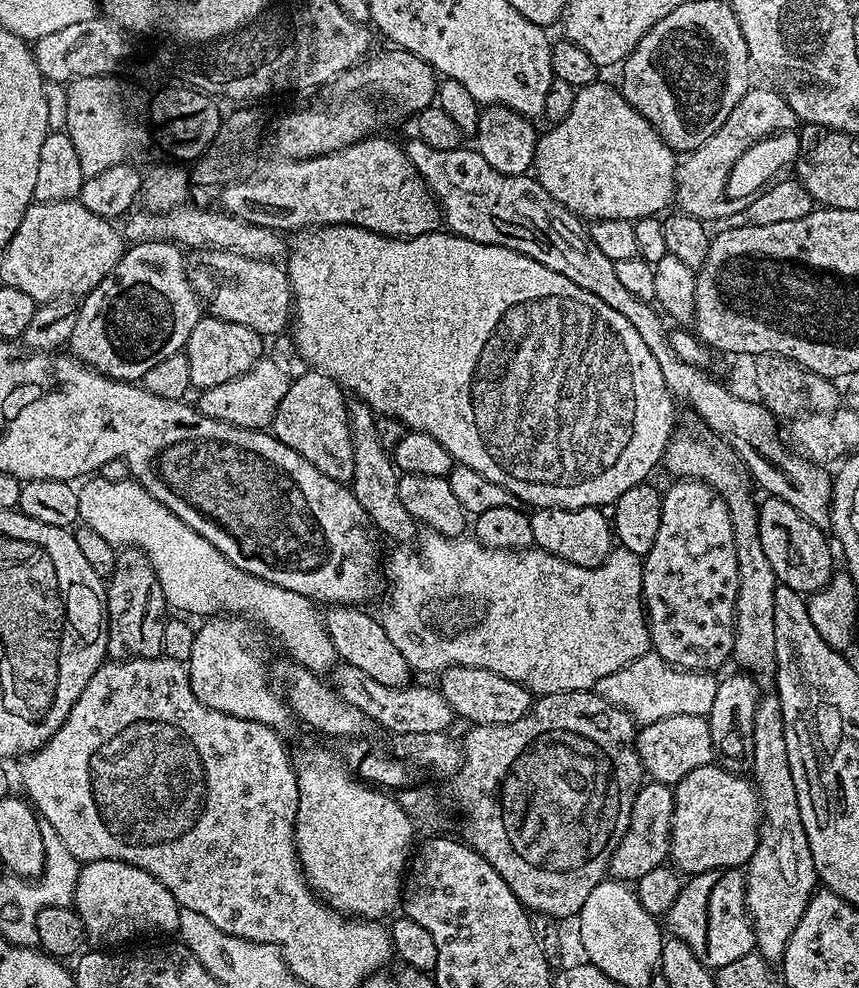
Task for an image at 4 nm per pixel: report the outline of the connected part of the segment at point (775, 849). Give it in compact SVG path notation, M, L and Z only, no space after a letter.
M764 694L760 697L760 705L756 707L754 722L754 766L751 775L758 785L762 801L762 823L760 826L760 841L752 859L746 865L746 902L752 928L756 931L756 948L759 955L769 962L780 962L784 959L784 951L812 900L812 893L817 891L818 877L816 863L810 854L810 842L806 838L806 830L800 821L798 810L798 790L794 790L794 774L790 770L790 754L786 750L786 734L784 719L780 709L780 700L774 694Z

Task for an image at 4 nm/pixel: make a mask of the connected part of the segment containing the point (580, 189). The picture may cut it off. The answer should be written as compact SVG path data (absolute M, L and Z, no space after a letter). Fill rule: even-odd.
M597 82L577 91L576 101L570 110L570 114L566 114L566 118L562 118L562 122L549 127L547 129L549 132L545 136L543 133L536 141L536 157L532 163L534 179L543 186L546 194L550 194L550 198L554 198L559 204L569 208L575 216L579 216L588 222L593 220L631 220L636 222L646 219L647 216L657 215L656 217L659 217L665 211L663 208L668 203L673 203L676 195L677 153L673 152L672 147L662 139L659 132L656 131L656 127L646 118L642 118L642 114L638 114L638 110L634 110L634 106L630 106L630 102L626 102L623 92L617 90L613 85L612 88L608 84Z

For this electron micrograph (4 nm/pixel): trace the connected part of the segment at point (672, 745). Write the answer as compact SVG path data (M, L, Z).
M674 714L674 718L662 718L658 722L643 725L636 734L636 753L640 756L645 773L655 783L675 786L679 780L686 778L686 774L690 774L690 770L698 770L698 766L713 763L714 753L712 751L712 738L708 721L702 716Z

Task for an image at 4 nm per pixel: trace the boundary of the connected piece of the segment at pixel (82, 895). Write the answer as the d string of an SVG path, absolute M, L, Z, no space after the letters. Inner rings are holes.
M91 860L81 867L73 907L85 926L87 941L96 948L120 946L138 936L175 933L180 926L181 907L164 885L140 867L117 860Z

